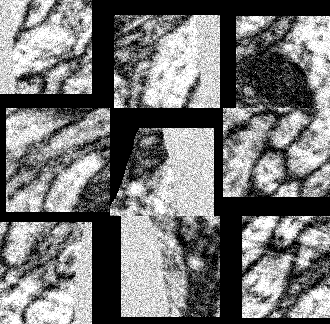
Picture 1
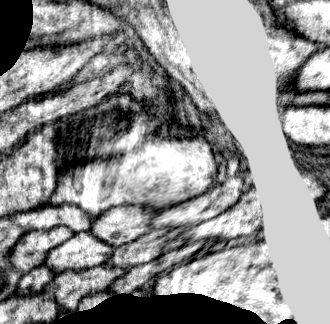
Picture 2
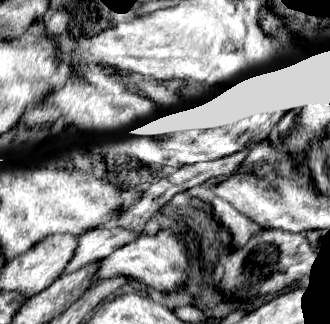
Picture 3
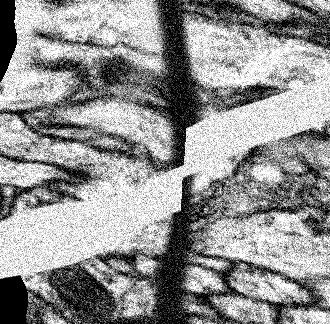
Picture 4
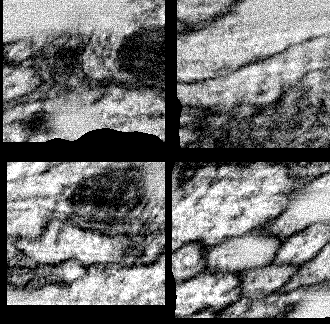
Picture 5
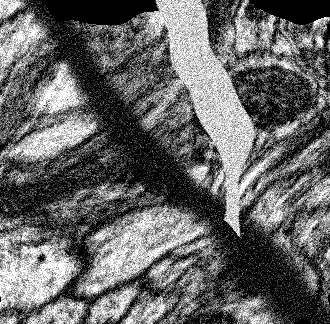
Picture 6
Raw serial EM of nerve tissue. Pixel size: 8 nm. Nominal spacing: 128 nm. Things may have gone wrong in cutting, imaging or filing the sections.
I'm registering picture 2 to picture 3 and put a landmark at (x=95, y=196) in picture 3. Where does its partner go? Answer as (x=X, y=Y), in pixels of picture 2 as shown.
(x=153, y=170)

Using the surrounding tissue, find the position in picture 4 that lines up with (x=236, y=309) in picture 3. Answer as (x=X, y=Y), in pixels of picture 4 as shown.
(x=89, y=308)

